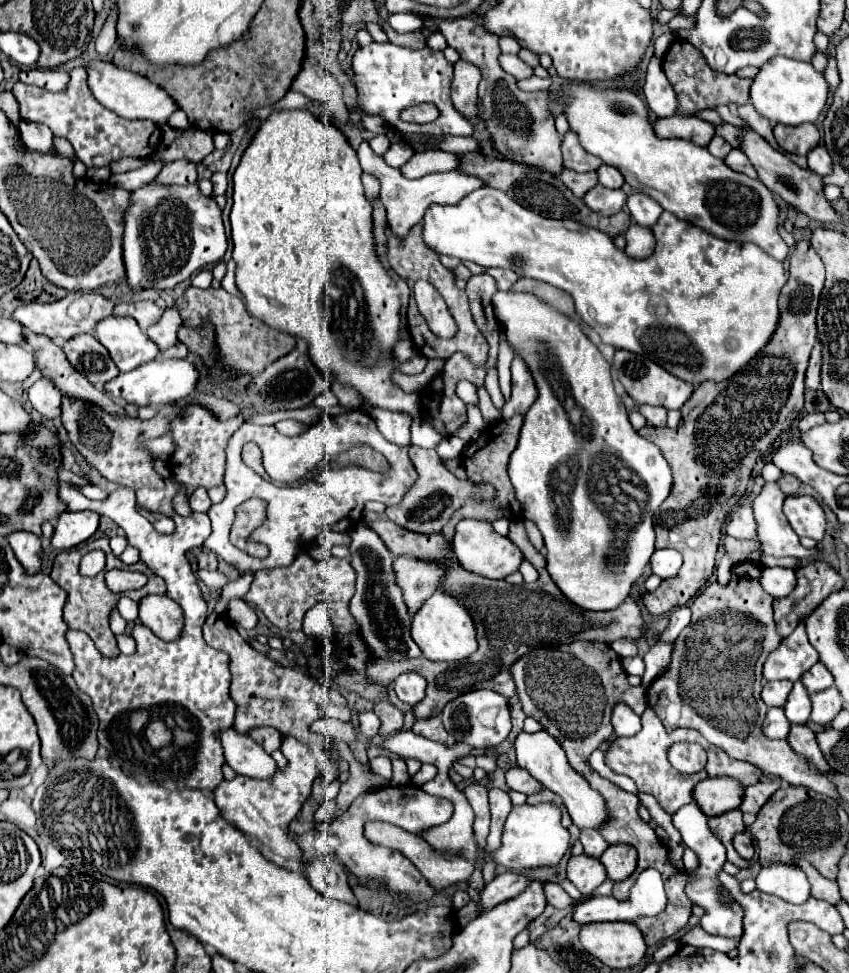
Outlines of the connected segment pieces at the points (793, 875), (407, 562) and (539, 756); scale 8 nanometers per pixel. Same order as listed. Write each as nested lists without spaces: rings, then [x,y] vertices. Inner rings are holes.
[[[771,864],[763,866],[755,878],[757,890],[783,898],[789,904],[803,904],[811,898],[811,884],[805,872],[797,866]]]
[[[397,556],[393,568],[397,572],[397,582],[403,590],[409,612],[417,612],[417,608],[421,608],[421,604],[437,590],[447,574],[447,564],[413,560],[413,556]]]
[[[521,732],[515,740],[515,752],[517,752],[517,764],[521,768],[529,770],[533,774],[533,778],[537,778],[545,788],[549,788],[551,792],[555,792],[563,798],[563,804],[575,826],[599,828],[605,822],[605,818],[607,818],[605,800],[569,766],[561,744],[553,736],[549,736],[547,732],[535,732],[535,734]]]

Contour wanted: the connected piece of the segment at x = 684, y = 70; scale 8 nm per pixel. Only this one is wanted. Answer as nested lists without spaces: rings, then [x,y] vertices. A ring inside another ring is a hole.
[[[675,38],[667,54],[663,56],[663,72],[677,92],[681,114],[693,114],[697,110],[713,108],[717,104],[729,104],[729,102],[745,104],[749,100],[749,86],[753,82],[751,78],[737,78],[723,72],[713,72],[703,60],[701,52],[683,38]]]

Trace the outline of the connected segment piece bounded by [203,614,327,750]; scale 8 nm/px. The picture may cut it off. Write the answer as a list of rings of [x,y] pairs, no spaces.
[[[209,614],[203,624],[203,638],[215,650],[223,650],[231,658],[231,698],[237,704],[235,714],[235,730],[241,734],[249,734],[253,728],[273,726],[285,736],[295,736],[309,748],[325,750],[327,736],[311,732],[311,724],[325,714],[319,714],[319,706],[313,698],[315,678],[307,676],[295,668],[285,668],[273,662],[269,656],[257,652],[249,646],[249,642],[229,624],[225,614]]]

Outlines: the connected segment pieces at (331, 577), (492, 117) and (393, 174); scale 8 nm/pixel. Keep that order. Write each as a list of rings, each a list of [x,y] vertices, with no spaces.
[[[303,552],[297,556],[297,560],[289,568],[293,568],[293,570],[271,568],[255,572],[251,590],[243,596],[243,600],[249,604],[255,604],[273,626],[277,626],[285,632],[301,630],[305,612],[319,602],[327,602],[329,608],[333,608],[331,622],[335,626],[335,634],[339,634],[339,636],[353,634],[355,618],[349,612],[349,600],[353,598],[353,592],[355,592],[355,570],[351,568],[349,560],[331,558],[329,562],[319,562]]]
[[[457,18],[457,20],[439,20],[439,30],[447,38],[447,44],[459,52],[459,56],[471,64],[475,64],[483,80],[479,84],[479,118],[483,118],[487,132],[491,134],[493,146],[499,154],[511,158],[513,162],[537,168],[541,172],[549,172],[551,176],[561,174],[563,158],[561,158],[561,138],[555,130],[549,92],[523,92],[517,86],[515,76],[505,72],[499,64],[499,36],[481,28],[481,24],[473,22],[471,18]]]
[[[361,142],[359,148],[357,148],[357,154],[359,154],[359,162],[361,162],[363,172],[375,176],[381,182],[379,200],[387,210],[387,228],[389,228],[389,232],[393,232],[399,238],[405,238],[409,234],[409,230],[423,220],[423,214],[429,208],[429,204],[433,204],[433,202],[437,202],[437,204],[457,204],[469,192],[473,192],[473,190],[483,186],[483,182],[479,178],[465,176],[465,174],[455,172],[455,170],[439,172],[439,174],[427,174],[423,178],[409,180],[409,178],[405,178],[401,174],[401,170],[389,168],[383,162],[383,158],[371,150],[369,142]]]

